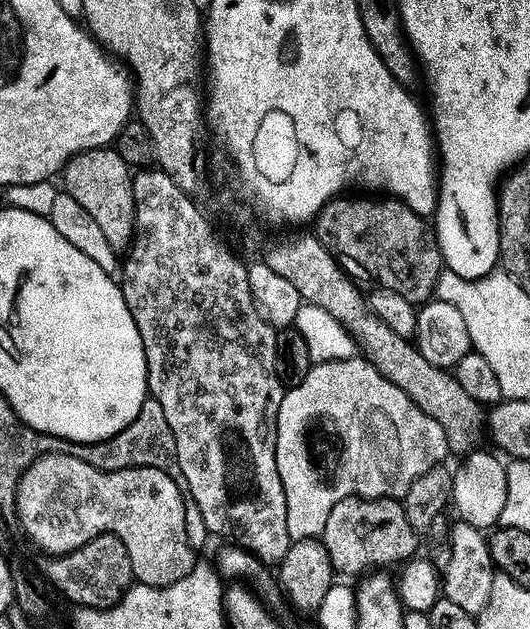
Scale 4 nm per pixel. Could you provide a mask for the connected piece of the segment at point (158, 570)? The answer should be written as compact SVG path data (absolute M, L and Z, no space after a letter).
M78 454L44 455L32 463L22 475L16 491L18 518L22 521L21 533L26 538L34 534L34 506L42 506L42 486L66 486L66 482L70 482L74 490L70 490L70 498L62 498L62 502L58 502L58 506L62 506L62 510L58 510L58 550L66 551L66 546L80 549L78 542L82 542L84 530L99 526L104 528L106 535L114 535L122 541L124 548L128 548L134 577L141 585L155 587L174 585L193 572L196 555L194 556L194 546L190 543L190 522L186 519L188 498L179 479L173 473L137 466L131 470L117 470L108 474L105 470L97 470L92 464L88 464Z

